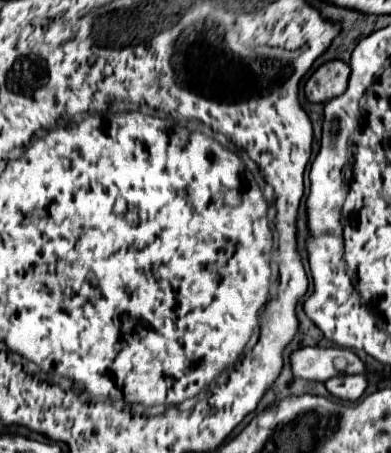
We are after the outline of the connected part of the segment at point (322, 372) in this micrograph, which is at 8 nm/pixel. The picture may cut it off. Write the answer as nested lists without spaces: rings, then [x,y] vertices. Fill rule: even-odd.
[[[301,347],[291,353],[291,371],[297,379],[307,379],[307,381],[321,381],[325,383],[327,379],[335,375],[357,375],[365,373],[363,361],[349,349],[339,349],[339,347]],[[343,357],[347,361],[347,367],[343,371],[335,371],[335,359]]]

